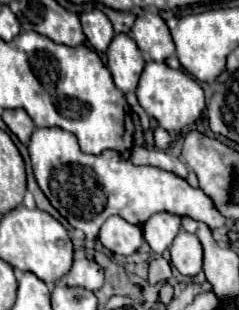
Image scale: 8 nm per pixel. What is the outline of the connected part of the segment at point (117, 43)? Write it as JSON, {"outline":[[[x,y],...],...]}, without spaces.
{"outline":[[[116,34],[108,46],[108,68],[112,72],[114,84],[124,92],[134,92],[140,82],[140,72],[144,70],[144,56],[136,42],[126,34]]]}

